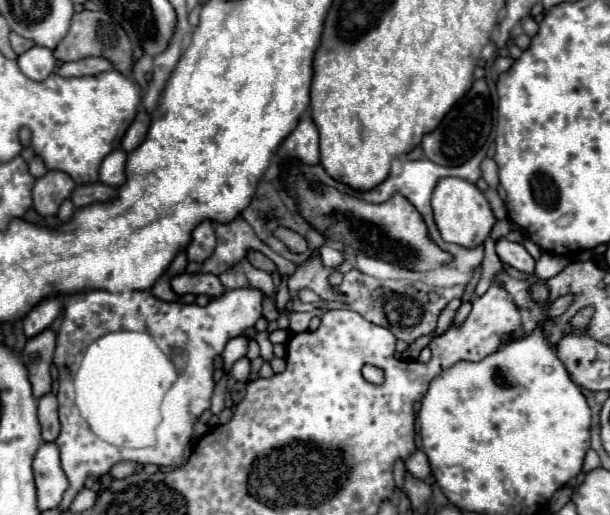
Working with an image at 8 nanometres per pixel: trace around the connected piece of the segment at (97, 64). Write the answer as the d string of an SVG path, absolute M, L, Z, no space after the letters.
M89 56L89 58L83 58L83 60L77 60L77 62L65 62L61 68L59 68L59 74L61 76L95 76L99 72L107 72L111 70L113 64L105 58L95 58L95 56Z

